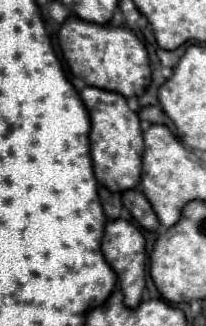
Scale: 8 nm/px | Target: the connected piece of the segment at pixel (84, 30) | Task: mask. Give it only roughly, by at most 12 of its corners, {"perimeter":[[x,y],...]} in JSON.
{"perimeter":[[68,17],[58,41],[86,85],[140,95],[146,47],[128,27]]}

